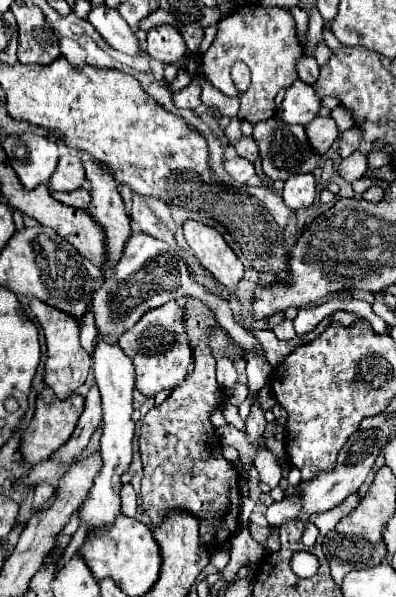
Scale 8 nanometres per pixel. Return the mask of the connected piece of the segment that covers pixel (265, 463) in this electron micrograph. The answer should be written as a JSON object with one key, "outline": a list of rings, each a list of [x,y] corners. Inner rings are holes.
{"outline":[[[261,449],[259,455],[255,457],[253,465],[255,465],[255,469],[259,471],[259,479],[261,479],[263,483],[267,483],[271,489],[275,489],[275,487],[279,485],[279,481],[281,481],[282,478],[281,465],[279,465],[277,457],[275,457],[271,451]]]}

